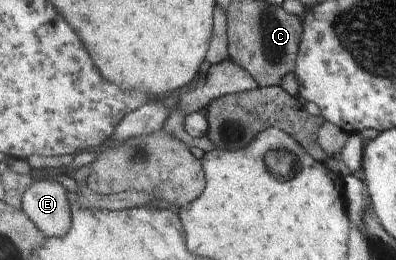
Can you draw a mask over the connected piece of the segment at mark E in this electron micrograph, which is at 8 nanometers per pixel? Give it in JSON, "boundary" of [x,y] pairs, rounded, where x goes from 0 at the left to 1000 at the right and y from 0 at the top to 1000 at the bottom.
{"boundary":[[[124,681],[88,688],[61,742],[58,812],[119,915],[162,915],[179,888],[187,842],[172,742]]]}

